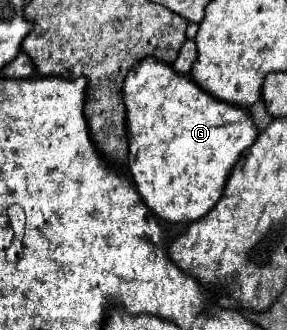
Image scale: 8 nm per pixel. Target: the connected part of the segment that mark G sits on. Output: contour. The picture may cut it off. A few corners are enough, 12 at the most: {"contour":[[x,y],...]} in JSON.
{"contour":[[156,58],[122,86],[128,168],[168,222],[220,200],[250,112]]}

